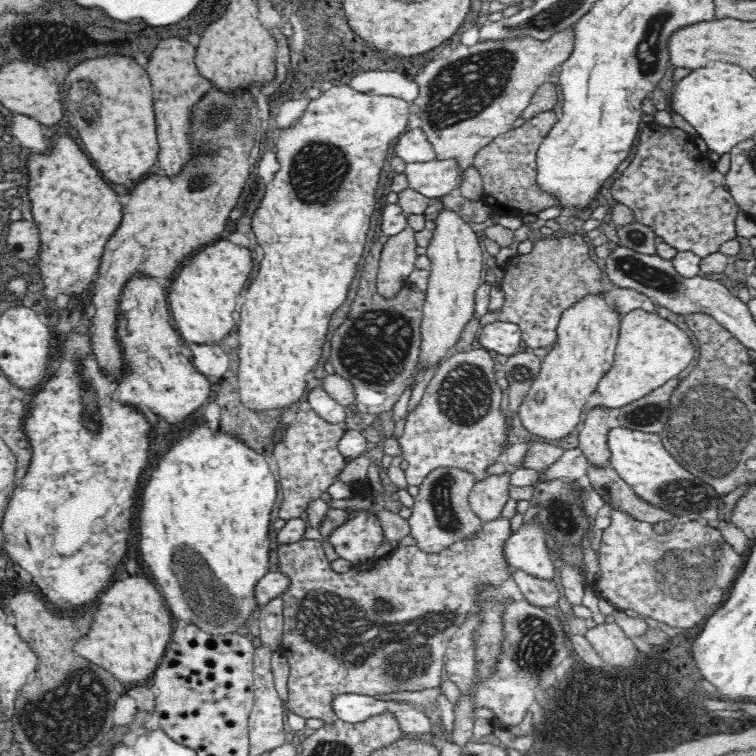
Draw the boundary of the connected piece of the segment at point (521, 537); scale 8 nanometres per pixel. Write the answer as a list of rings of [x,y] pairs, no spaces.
[[[532,504],[523,514],[522,526],[514,534],[510,535],[503,544],[502,557],[504,557],[504,561],[512,571],[519,570],[540,580],[552,580],[556,570],[554,570],[554,565],[550,561],[550,556],[554,553],[548,555],[548,550],[544,545],[545,532],[536,523],[536,511],[535,506]]]

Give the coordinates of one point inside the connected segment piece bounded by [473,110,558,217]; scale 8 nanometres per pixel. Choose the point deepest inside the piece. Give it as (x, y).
(508, 168)

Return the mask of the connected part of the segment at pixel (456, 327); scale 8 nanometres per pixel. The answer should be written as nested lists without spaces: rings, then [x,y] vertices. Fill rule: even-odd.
[[[446,206],[440,209],[433,221],[432,237],[425,247],[425,255],[430,259],[430,271],[421,326],[420,363],[426,369],[448,358],[464,325],[471,319],[475,292],[482,282],[480,274],[484,264],[476,232],[468,221]]]

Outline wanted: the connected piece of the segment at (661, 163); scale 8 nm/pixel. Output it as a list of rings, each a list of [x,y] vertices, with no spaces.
[[[646,119],[646,126],[637,134],[637,141],[635,156],[608,188],[615,202],[625,204],[632,211],[634,221],[648,226],[677,251],[693,252],[701,259],[718,251],[723,242],[737,236],[734,221],[738,216],[738,204],[730,191],[724,188],[726,177],[716,169],[715,163],[690,134],[674,125],[664,126]]]

